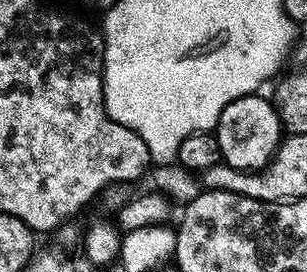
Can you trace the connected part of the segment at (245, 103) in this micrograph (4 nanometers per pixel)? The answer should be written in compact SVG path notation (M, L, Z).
M253 94L230 102L230 106L222 110L214 129L221 161L239 172L255 172L267 168L282 143L280 119L273 101L263 100L262 97L263 95Z

